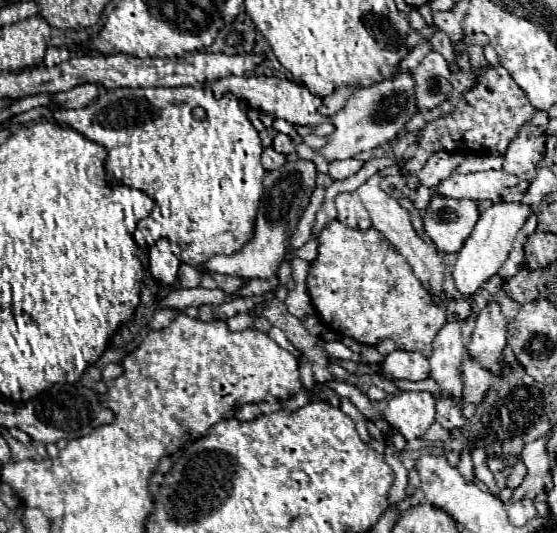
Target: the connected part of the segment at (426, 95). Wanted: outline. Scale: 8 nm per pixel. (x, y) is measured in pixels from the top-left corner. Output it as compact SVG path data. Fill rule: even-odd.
M429 52L423 62L413 70L417 112L427 112L441 106L451 94L451 70L439 52Z

